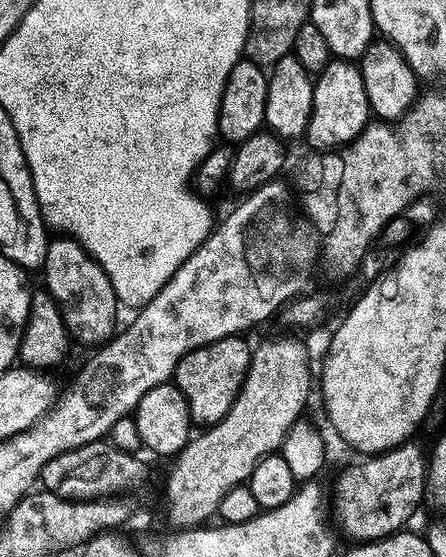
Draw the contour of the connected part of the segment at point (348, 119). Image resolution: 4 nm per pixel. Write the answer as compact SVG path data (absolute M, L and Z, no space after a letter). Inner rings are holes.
M331 59L330 64L323 72L317 73L314 80L314 93L312 94L312 114L306 127L305 143L308 142L314 150L337 150L353 143L361 132L371 123L372 113L368 94L364 94L364 78L362 69L357 63L348 60Z

